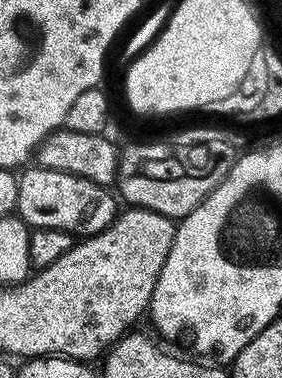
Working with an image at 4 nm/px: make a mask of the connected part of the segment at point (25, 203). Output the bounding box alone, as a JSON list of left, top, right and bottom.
[16,165,118,237]

